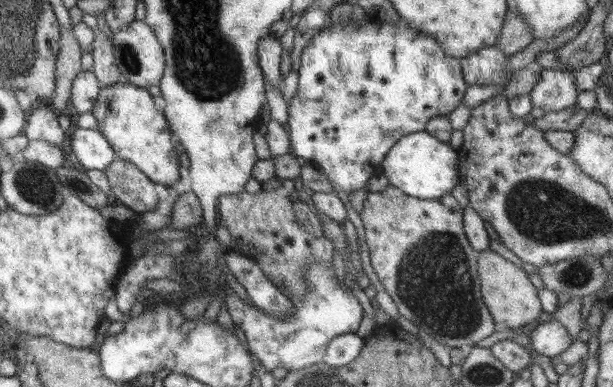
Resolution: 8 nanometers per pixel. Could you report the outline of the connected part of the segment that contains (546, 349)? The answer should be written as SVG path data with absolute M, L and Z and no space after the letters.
M556 319L540 323L529 336L529 348L534 356L541 354L550 358L555 357L563 353L573 342L565 326Z

